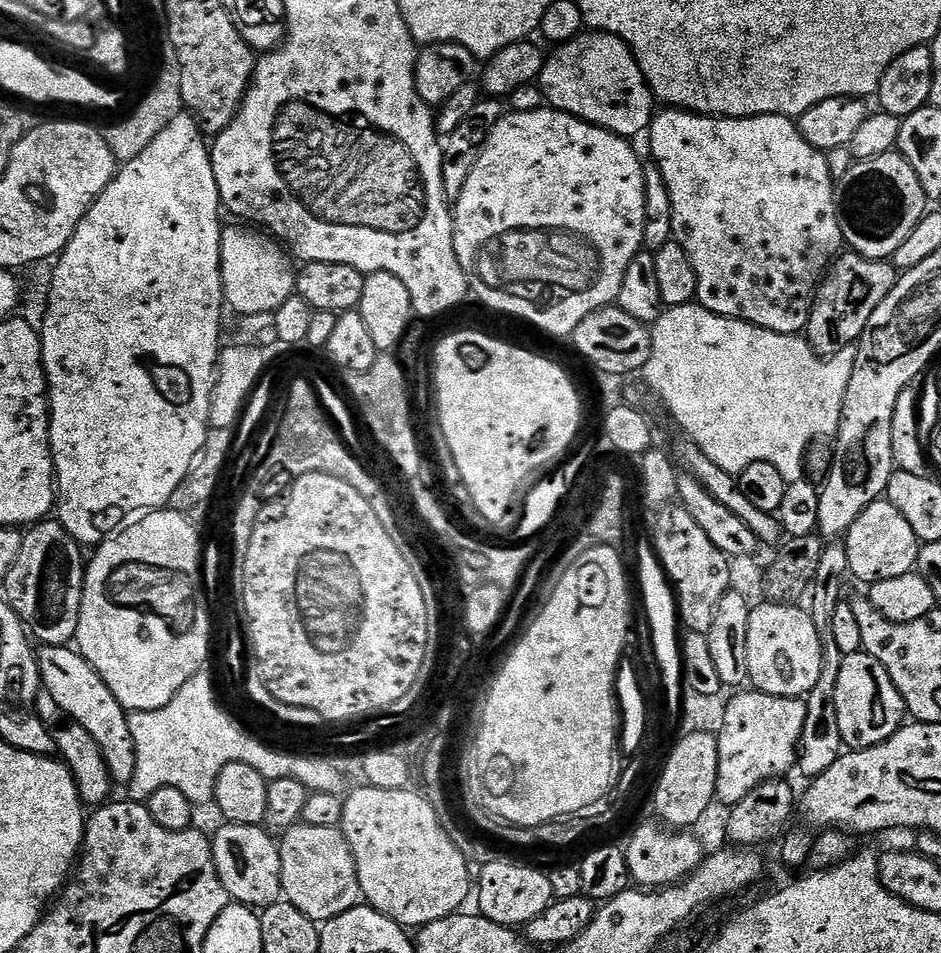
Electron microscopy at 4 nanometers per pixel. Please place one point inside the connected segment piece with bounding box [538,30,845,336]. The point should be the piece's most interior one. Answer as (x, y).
(753, 204)

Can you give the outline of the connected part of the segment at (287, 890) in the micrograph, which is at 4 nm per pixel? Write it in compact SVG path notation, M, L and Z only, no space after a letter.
M297 822L279 837L280 891L283 899L314 922L323 922L357 907L362 893L356 863L339 827Z

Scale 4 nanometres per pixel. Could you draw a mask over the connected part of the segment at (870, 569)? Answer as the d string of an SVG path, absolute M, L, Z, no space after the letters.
M887 498L870 502L870 506L866 506L849 526L842 542L844 552L848 555L847 571L853 572L864 586L877 584L886 578L902 578L902 574L913 571L922 547L910 522L902 518L902 510L898 510L898 506L894 506Z

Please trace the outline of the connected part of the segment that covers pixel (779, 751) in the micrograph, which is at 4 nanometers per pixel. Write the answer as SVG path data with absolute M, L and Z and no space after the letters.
M755 690L729 699L717 740L717 801L725 806L742 802L762 782L787 777L798 760L807 706L794 696L775 696Z

